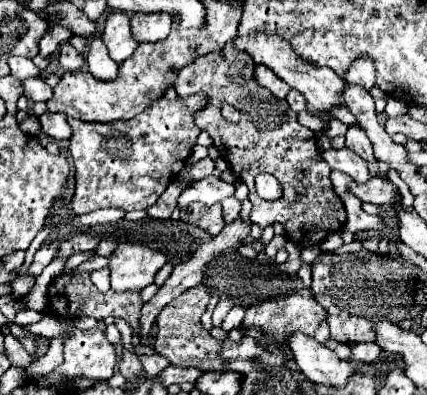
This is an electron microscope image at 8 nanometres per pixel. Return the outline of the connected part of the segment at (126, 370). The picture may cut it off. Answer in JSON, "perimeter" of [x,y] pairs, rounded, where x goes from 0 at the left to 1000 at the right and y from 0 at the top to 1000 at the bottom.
{"perimeter":[[[290,889],[281,904],[281,919],[276,919],[276,934],[295,959],[319,959],[319,949],[333,944],[333,919],[319,894]]]}

